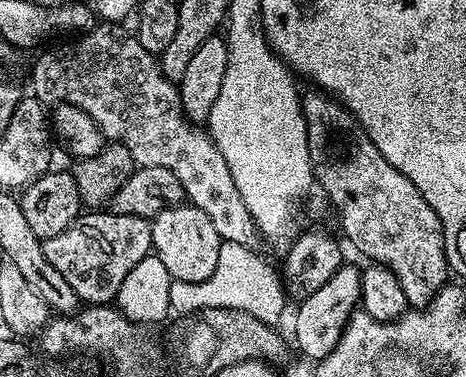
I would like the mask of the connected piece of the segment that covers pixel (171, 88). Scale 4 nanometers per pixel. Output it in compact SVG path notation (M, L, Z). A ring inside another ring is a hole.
M99 22L90 32L72 39L75 40L72 44L59 42L56 48L43 50L48 52L40 51L31 68L30 91L44 105L72 104L89 114L108 141L123 144L125 150L133 154L138 167L165 166L165 170L171 170L183 187L184 197L195 207L205 210L209 222L213 222L217 229L220 241L254 245L257 237L255 219L249 214L249 206L245 206L245 198L241 198L237 190L237 182L233 182L233 174L229 174L229 166L225 166L225 158L221 158L221 150L217 150L210 135L200 125L191 123L183 113L176 81L165 78L158 59L141 46L134 31L127 29L126 32L125 29L118 24Z

